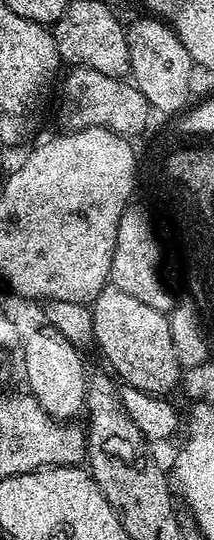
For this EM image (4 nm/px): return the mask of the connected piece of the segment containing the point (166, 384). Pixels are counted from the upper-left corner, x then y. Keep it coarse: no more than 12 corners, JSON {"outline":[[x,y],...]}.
{"outline":[[107,287],[94,341],[131,389],[169,394],[180,366],[167,314]]}

